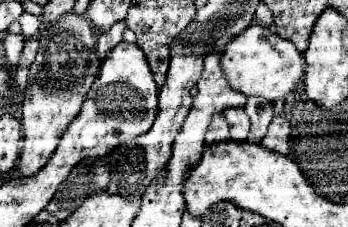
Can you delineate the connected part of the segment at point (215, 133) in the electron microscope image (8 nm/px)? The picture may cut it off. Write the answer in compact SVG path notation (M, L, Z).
M215 115L211 119L211 125L209 125L207 133L205 133L205 143L213 145L213 143L219 143L223 139L229 139L229 125L227 125L223 115Z

